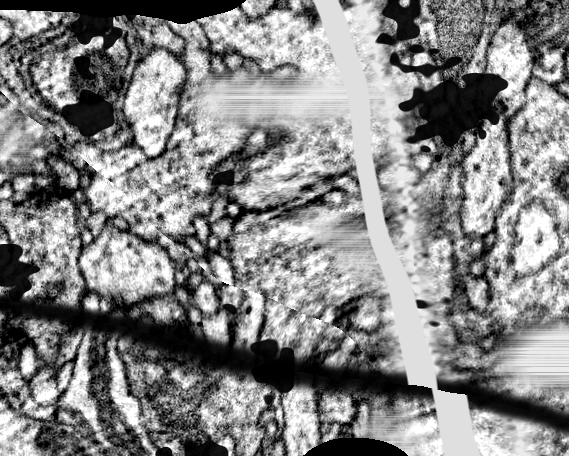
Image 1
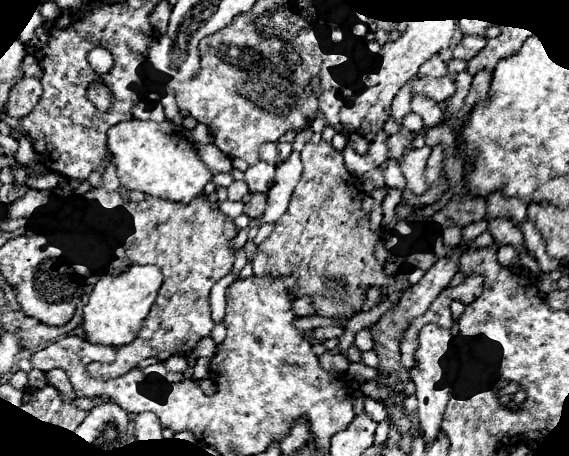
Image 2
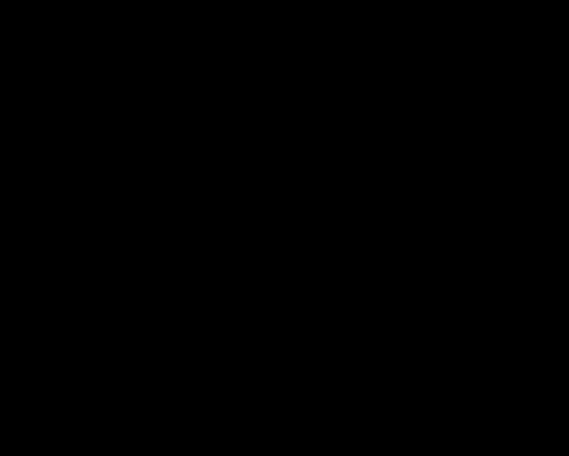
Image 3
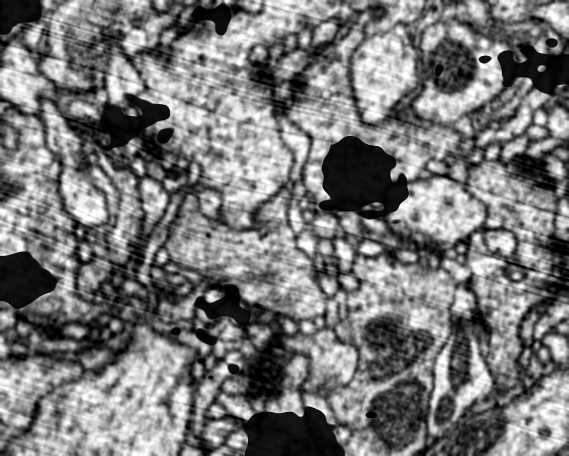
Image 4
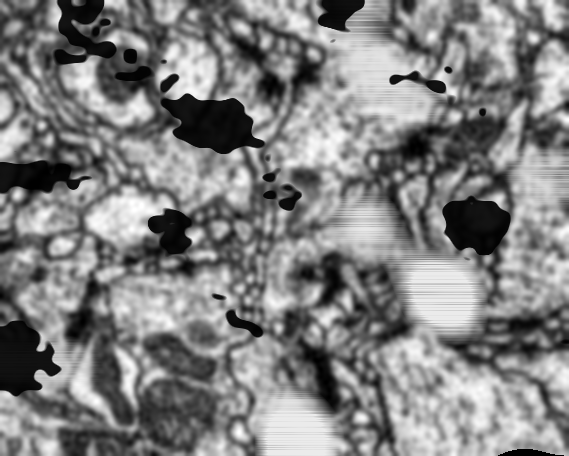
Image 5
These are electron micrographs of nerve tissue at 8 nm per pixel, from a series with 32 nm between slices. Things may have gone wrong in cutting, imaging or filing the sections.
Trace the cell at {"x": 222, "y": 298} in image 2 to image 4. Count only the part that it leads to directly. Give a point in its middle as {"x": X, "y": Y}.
{"x": 295, "y": 141}

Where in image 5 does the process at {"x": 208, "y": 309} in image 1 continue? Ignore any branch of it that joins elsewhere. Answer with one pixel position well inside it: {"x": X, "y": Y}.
{"x": 219, "y": 229}

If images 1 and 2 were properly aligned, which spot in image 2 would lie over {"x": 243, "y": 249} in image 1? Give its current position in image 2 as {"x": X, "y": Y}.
{"x": 274, "y": 240}

